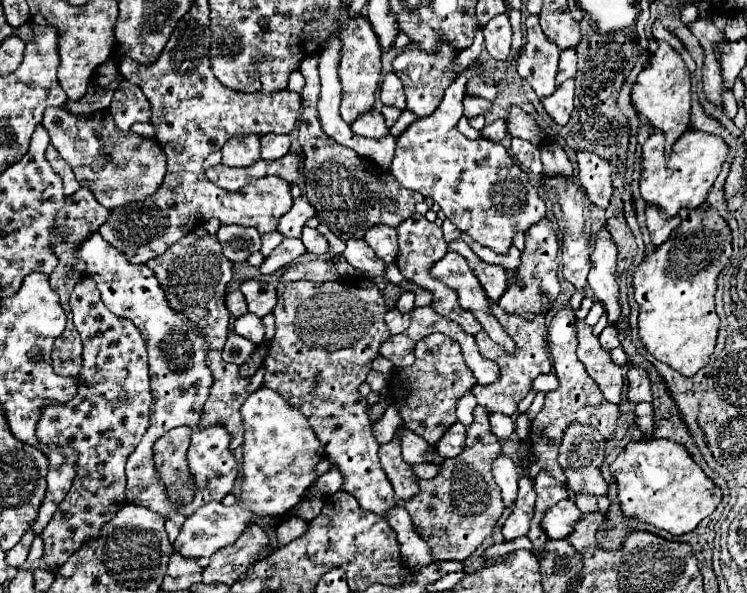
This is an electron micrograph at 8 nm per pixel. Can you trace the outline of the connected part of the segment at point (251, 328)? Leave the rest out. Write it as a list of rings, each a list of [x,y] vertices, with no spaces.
[[[247,312],[247,314],[239,316],[239,318],[235,320],[235,324],[233,324],[233,330],[235,330],[239,336],[243,336],[243,338],[255,342],[255,344],[263,342],[265,328],[263,328],[261,320],[255,318],[255,314],[249,314],[249,312]]]

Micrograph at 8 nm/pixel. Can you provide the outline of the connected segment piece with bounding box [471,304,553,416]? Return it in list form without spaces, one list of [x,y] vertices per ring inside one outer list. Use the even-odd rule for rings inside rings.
[[[499,304],[491,306],[493,316],[497,318],[497,322],[505,328],[505,332],[513,338],[515,342],[515,350],[513,352],[505,352],[503,346],[499,346],[497,342],[493,342],[485,330],[479,330],[475,334],[475,342],[477,342],[477,350],[481,356],[493,360],[499,366],[499,378],[493,384],[487,386],[479,386],[475,384],[471,388],[471,394],[477,398],[477,404],[485,406],[489,412],[501,412],[507,416],[513,416],[517,410],[517,404],[527,396],[527,392],[531,390],[531,382],[539,376],[539,374],[549,374],[553,370],[551,366],[551,352],[549,352],[549,342],[547,342],[547,326],[545,326],[545,316],[539,316],[531,322],[523,322],[523,318],[511,318],[509,314],[503,314],[503,308]]]

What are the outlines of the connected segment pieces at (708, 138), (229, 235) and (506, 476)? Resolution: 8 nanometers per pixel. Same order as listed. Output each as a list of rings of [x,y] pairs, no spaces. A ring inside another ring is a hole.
[[[655,130],[645,140],[643,156],[641,156],[639,190],[641,190],[641,198],[647,204],[657,206],[661,214],[673,218],[681,208],[699,208],[705,202],[707,192],[713,180],[719,176],[721,164],[729,154],[729,146],[723,142],[723,138],[697,130],[687,130],[687,134],[683,134],[683,138],[679,138],[679,142],[673,144],[669,160],[665,158],[663,146],[665,142],[659,130]]]
[[[221,225],[217,238],[223,246],[223,254],[233,262],[245,262],[249,254],[259,252],[261,238],[255,228],[241,228],[235,225]]]
[[[501,454],[493,462],[493,478],[495,478],[497,486],[501,488],[503,504],[513,506],[513,502],[517,500],[517,482],[519,482],[519,470],[517,470],[515,462],[509,456]]]

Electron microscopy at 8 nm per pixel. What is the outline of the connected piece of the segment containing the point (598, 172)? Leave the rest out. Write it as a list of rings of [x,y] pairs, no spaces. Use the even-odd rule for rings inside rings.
[[[577,152],[577,166],[579,166],[579,182],[585,188],[589,200],[607,210],[611,198],[611,166],[607,160],[599,158],[597,154]]]

